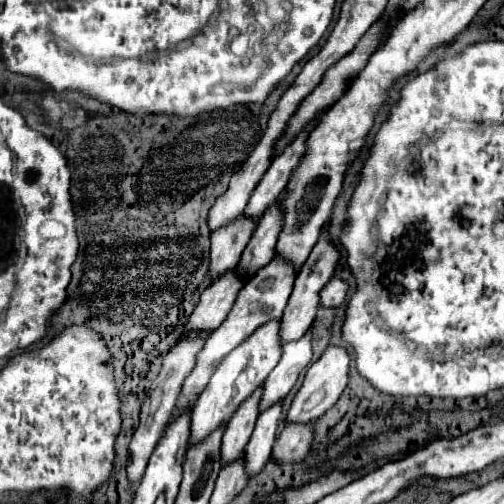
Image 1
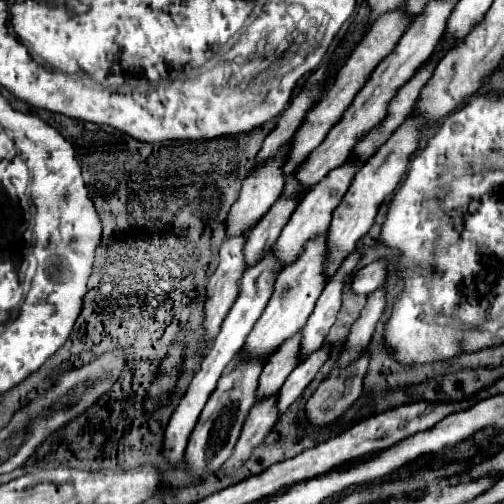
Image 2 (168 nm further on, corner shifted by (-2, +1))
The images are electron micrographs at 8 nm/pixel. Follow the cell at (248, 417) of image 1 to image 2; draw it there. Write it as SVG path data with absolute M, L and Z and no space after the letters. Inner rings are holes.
M300 334L292 336L292 340L286 340L278 352L274 352L268 360L268 364L264 366L260 380L258 380L258 390L256 390L256 398L268 398L274 396L280 390L280 384L284 384L284 380L288 378L288 374L298 366L298 342L300 342Z

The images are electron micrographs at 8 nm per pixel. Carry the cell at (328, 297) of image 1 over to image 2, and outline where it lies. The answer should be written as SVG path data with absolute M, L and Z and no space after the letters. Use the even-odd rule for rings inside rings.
M374 262L374 264L368 264L364 268L360 268L352 280L350 280L350 290L354 294L370 294L374 292L386 278L386 272L384 272L384 262Z

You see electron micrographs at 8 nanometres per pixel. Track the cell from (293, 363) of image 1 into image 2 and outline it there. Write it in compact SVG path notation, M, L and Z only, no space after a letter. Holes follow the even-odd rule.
M358 250L348 256L348 260L340 266L340 272L326 284L324 292L320 294L320 300L316 302L316 308L312 310L306 326L300 330L302 340L300 340L300 360L304 360L308 354L320 350L324 344L324 338L330 330L330 326L336 320L336 314L340 310L342 302L342 288L346 286L346 276L352 272L352 268L358 262Z

